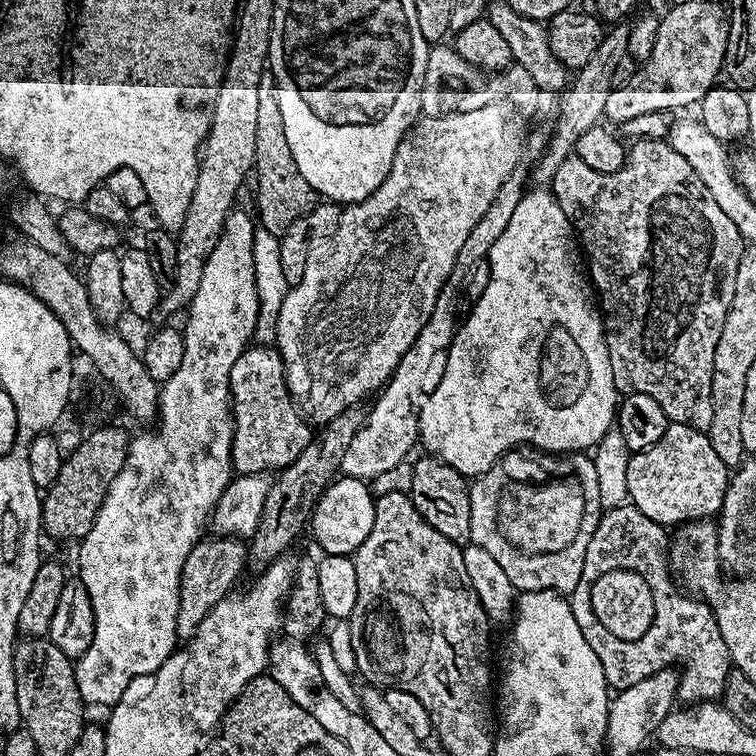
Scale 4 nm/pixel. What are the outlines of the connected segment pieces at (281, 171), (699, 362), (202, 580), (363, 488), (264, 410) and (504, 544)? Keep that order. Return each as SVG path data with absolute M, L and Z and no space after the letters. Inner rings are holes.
M271 71L262 74L262 83L258 86L258 131L256 134L256 166L254 169L254 180L256 176L256 212L259 227L265 228L270 234L282 237L302 214L310 214L318 202L318 194L306 178L302 178L302 170L298 170L298 162L294 162L294 154L290 154L290 145L286 142L286 126L282 122L282 109L278 107L278 90L276 79Z
M640 138L627 149L627 160L616 173L599 173L592 170L582 162L575 154L566 158L562 166L558 166L558 174L554 174L550 185L552 197L562 206L566 218L572 224L575 235L578 237L579 247L586 257L586 271L590 277L590 283L598 293L598 307L604 321L604 341L608 347L610 358L610 370L614 374L614 386L617 393L650 394L658 406L668 415L673 424L685 424L696 428L700 432L707 432L710 426L710 417L714 414L712 405L712 375L714 374L714 350L718 346L718 338L722 338L722 326L726 322L726 314L730 310L730 302L734 298L734 278L738 278L738 262L740 255L746 247L738 226L722 214L722 206L714 202L710 190L694 174L690 162L678 154L678 150L672 148L667 139L650 140Z
M216 536L211 539L200 539L190 550L186 566L182 566L176 634L184 642L196 633L202 618L206 618L206 614L210 614L210 610L233 591L232 583L239 578L244 563L247 565L250 560L248 544L243 539L234 536Z
M341 475L333 479L328 489L320 496L310 513L310 533L321 548L321 553L330 556L352 556L366 542L366 534L374 526L376 502L373 489L365 481Z
M249 346L230 370L232 466L240 474L276 474L314 439L314 428L288 392L284 363L272 346Z
M520 450L504 453L490 470L471 481L468 489L471 543L486 550L486 554L506 570L513 589L521 593L551 590L571 594L582 578L586 546L590 546L590 538L602 515L598 473L594 471L592 456L582 452L548 454L540 458L544 460L522 453Z

